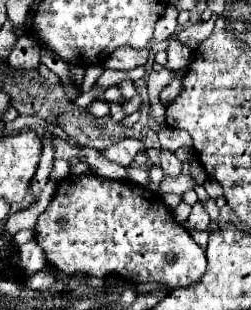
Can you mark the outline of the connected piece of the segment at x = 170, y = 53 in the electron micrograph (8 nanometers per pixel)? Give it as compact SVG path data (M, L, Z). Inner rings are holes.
M171 40L169 48L167 48L167 68L171 70L179 70L189 66L193 59L192 50L187 50L185 44L181 44L179 40Z

